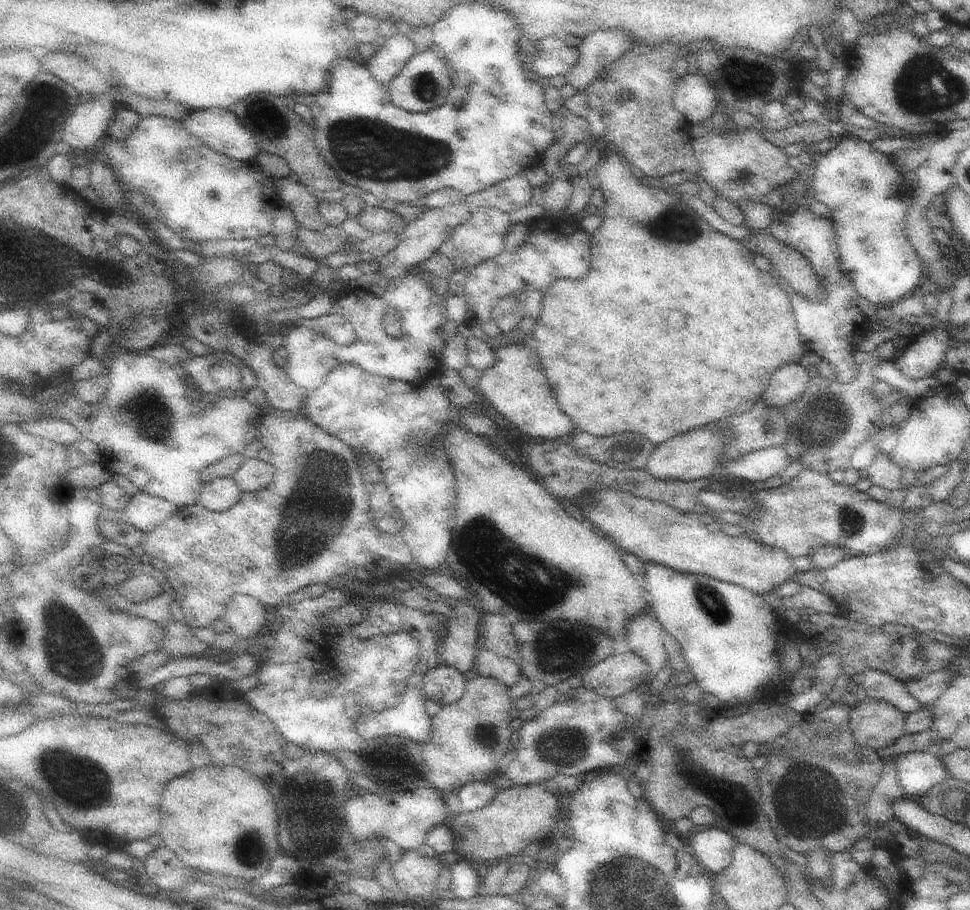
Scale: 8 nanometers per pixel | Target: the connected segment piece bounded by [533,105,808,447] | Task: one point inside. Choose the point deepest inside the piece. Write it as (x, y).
(675, 328)

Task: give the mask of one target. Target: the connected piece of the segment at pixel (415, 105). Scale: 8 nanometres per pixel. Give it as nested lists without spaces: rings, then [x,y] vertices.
[[[428,50],[428,52],[417,53],[400,70],[398,76],[390,82],[388,92],[391,102],[398,108],[412,113],[424,113],[442,106],[446,102],[450,88],[452,88],[452,78],[448,76],[444,62],[432,50]]]

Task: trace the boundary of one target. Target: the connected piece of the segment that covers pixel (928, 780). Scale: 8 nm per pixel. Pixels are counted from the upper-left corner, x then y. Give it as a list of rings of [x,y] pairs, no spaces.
[[[932,751],[906,752],[898,755],[896,775],[905,794],[920,797],[950,777],[943,760],[933,755]]]

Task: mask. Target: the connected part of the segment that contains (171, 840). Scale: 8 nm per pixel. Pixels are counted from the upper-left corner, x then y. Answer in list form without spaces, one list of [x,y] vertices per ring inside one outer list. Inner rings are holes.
[[[208,764],[174,778],[162,798],[162,826],[160,836],[166,847],[186,866],[202,873],[213,873],[244,880],[259,880],[268,873],[278,846],[278,816],[268,788],[252,772],[234,766]]]

